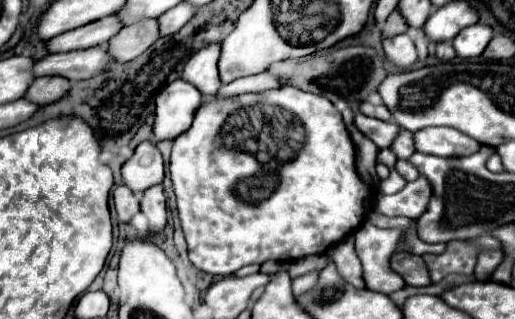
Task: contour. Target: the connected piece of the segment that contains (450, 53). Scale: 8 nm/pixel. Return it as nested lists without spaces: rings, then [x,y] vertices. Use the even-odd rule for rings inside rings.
[[[440,42],[436,44],[436,56],[442,62],[450,62],[456,54],[454,54],[454,46],[450,46],[450,42]]]

